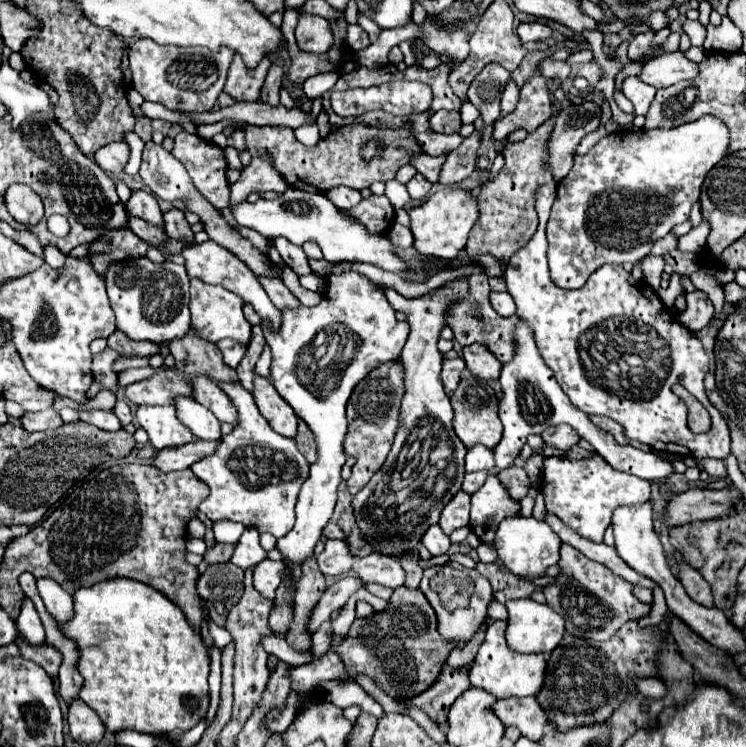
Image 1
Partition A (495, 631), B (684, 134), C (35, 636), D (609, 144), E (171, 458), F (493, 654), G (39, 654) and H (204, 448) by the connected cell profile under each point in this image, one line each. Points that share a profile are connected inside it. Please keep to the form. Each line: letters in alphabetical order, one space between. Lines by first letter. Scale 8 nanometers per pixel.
A F
B D
C
E H
G

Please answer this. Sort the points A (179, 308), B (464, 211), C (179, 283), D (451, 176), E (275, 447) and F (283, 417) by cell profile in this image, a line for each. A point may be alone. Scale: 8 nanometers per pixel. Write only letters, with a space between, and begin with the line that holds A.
A C
B
D
E
F

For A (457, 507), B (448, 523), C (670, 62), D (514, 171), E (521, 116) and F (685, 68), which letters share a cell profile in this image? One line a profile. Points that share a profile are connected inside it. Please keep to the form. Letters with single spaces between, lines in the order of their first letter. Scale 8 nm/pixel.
A B
C F
D
E

